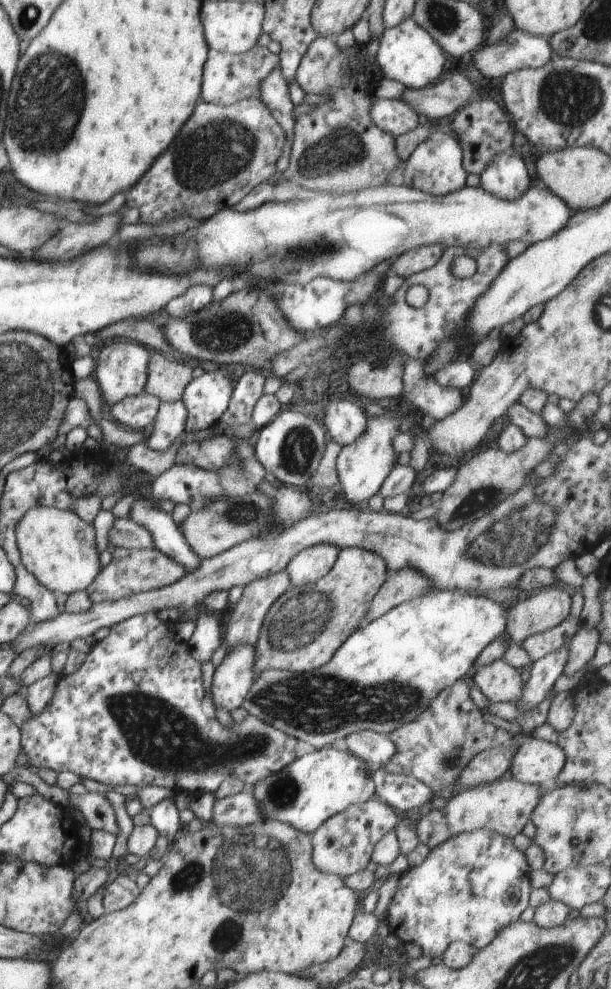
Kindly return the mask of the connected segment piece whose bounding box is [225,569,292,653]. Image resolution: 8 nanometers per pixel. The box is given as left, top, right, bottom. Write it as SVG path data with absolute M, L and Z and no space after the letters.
M284 569L279 570L274 574L250 581L243 587L242 596L235 608L233 608L230 621L228 622L228 626L226 626L225 644L228 646L226 648L227 653L229 653L229 650L237 644L255 644L258 640L258 635L262 630L263 620L265 619L266 614L268 614L270 607L278 600L278 598L281 598L290 586L292 586L292 584L289 572Z

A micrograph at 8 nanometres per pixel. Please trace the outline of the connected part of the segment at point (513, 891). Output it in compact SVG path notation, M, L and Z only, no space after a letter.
M478 829L450 837L436 848L430 849L422 864L409 867L400 874L395 895L386 912L391 934L403 944L418 944L422 948L422 956L431 959L442 957L448 945L456 941L464 941L480 951L503 928L520 920L520 914L529 906L528 899L533 890L530 872L525 854L514 847L511 839L497 832Z

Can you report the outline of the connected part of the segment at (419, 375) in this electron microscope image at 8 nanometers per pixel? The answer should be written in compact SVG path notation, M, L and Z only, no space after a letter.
M403 355L403 363L402 398L412 404L415 413L421 413L426 422L443 419L463 405L460 391L442 388L427 375L422 362Z

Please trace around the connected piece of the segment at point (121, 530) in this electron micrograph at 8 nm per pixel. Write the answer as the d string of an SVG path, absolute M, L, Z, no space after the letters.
M128 517L114 519L108 538L114 546L123 549L149 549L155 547L150 532Z

